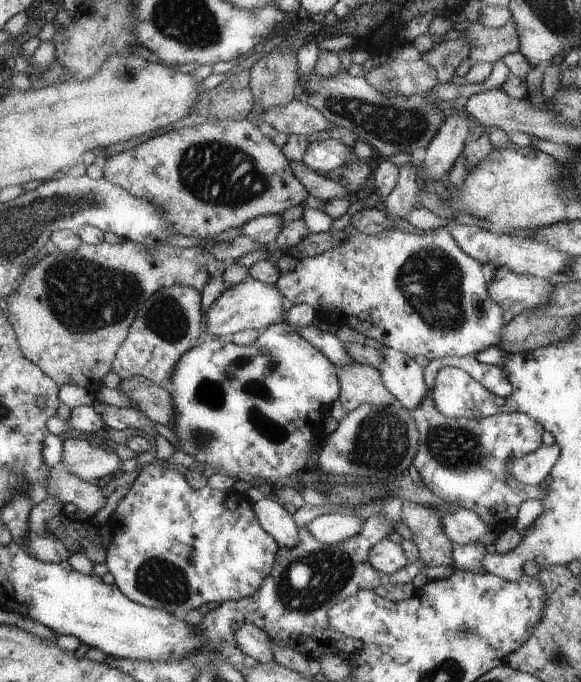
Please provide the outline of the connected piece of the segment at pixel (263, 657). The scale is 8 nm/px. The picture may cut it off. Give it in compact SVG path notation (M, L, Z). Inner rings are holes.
M246 623L240 628L234 628L231 633L232 640L244 651L245 656L250 656L258 663L274 663L272 642L266 632L252 623Z

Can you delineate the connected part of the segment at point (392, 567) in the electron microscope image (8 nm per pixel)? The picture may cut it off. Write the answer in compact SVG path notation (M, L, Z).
M389 539L380 540L378 544L375 544L371 548L366 562L372 564L376 570L386 574L392 574L410 565L404 554L403 546Z

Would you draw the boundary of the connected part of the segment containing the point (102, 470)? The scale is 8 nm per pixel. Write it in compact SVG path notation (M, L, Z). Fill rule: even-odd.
M80 438L64 441L63 460L70 465L71 474L84 481L114 475L123 462L115 451Z

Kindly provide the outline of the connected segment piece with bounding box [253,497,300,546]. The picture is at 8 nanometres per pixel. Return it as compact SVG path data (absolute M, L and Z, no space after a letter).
M266 498L253 504L257 519L280 546L295 546L298 544L300 527L294 522L290 512L286 511L281 502L274 498Z

